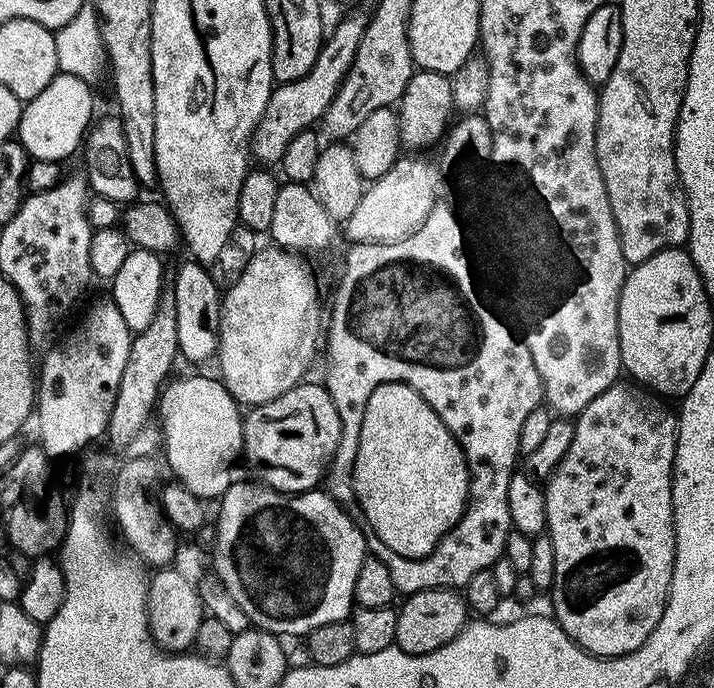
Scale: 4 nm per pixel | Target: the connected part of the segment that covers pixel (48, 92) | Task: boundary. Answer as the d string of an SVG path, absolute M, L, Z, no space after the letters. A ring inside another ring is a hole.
M59 71L50 82L50 86L46 86L46 90L38 94L38 98L24 104L18 139L32 160L64 162L67 156L78 152L81 145L85 143L94 120L92 89L94 89L93 85L82 78Z

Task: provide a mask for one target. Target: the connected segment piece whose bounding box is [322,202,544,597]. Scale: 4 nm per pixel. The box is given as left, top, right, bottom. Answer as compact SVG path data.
M437 202L426 215L426 220L422 222L421 226L400 241L353 243L348 248L350 249L349 252L344 256L344 269L340 272L340 281L336 284L336 294L332 298L332 313L328 316L328 365L324 368L322 383L324 389L330 394L330 398L334 398L334 410L338 410L338 422L340 423L340 442L330 469L331 475L333 477L336 475L338 479L346 479L346 481L353 475L366 404L370 399L370 394L373 394L375 388L382 386L383 383L404 383L416 390L436 411L438 418L445 423L446 429L460 443L464 449L465 460L471 469L471 495L468 498L468 504L465 506L465 512L462 514L461 520L442 537L428 556L411 560L396 554L392 549L388 549L373 534L367 537L367 551L382 562L386 562L386 570L390 570L390 579L393 580L397 593L403 594L405 597L410 597L422 590L434 590L435 588L463 590L474 574L478 571L491 569L492 565L497 564L503 557L507 535L514 531L510 518L510 482L517 471L516 460L518 461L520 456L518 434L522 434L522 422L526 422L530 410L541 407L544 400L544 387L538 378L538 370L534 370L534 360L530 358L530 350L517 333L516 336L512 333L512 324L508 321L507 314L504 313L504 304L496 297L495 290L488 285L488 272L484 269L483 262L472 253L472 248L468 245L468 236L464 233L463 226L460 225L461 217L457 215L454 208L453 212L450 205Z

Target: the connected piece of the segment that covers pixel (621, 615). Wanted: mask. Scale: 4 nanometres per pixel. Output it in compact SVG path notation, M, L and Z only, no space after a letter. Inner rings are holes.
M617 382L611 384L590 406L586 406L575 417L573 441L561 458L555 472L546 480L544 497L546 498L546 518L548 526L546 534L554 546L554 582L550 589L554 619L561 630L570 637L579 648L601 658L610 656L629 656L634 650L650 638L654 626L658 626L658 618L662 618L664 607L668 604L668 591L672 581L672 567L676 557L676 525L672 522L672 467L676 461L676 434L678 416L667 408L665 401L649 389L635 383Z

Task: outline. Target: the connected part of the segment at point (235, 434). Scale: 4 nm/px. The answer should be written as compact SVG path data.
M215 375L212 376L180 376L177 380L174 378L169 379L164 388L161 389L160 397L157 401L156 407L158 418L160 416L162 420L162 434L164 436L164 446L166 448L166 456L168 458L168 464L177 472L179 479L182 481L185 489L189 492L193 492L195 496L202 496L205 498L223 497L224 492L231 484L237 483L238 476L236 476L236 467L239 466L240 460L242 464L242 457L244 456L244 416L242 415L241 409L238 407L237 397L233 396L229 391L228 387L224 385L220 378Z

